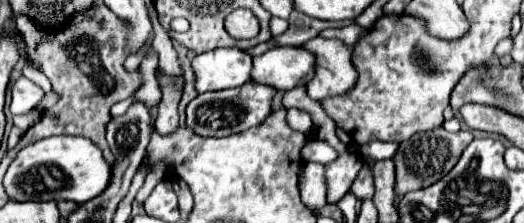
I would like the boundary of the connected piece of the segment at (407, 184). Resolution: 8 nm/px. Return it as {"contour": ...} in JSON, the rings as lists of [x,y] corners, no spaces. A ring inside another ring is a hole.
{"contour":[[[438,127],[438,129],[432,129],[432,131],[416,133],[416,135],[412,135],[412,139],[406,139],[404,143],[400,143],[396,155],[392,157],[394,167],[396,167],[396,183],[394,183],[396,195],[402,197],[408,191],[428,187],[428,185],[436,183],[438,179],[442,179],[456,165],[456,159],[460,159],[462,151],[466,149],[466,145],[472,139],[474,139],[472,131],[448,133],[446,129]]]}

